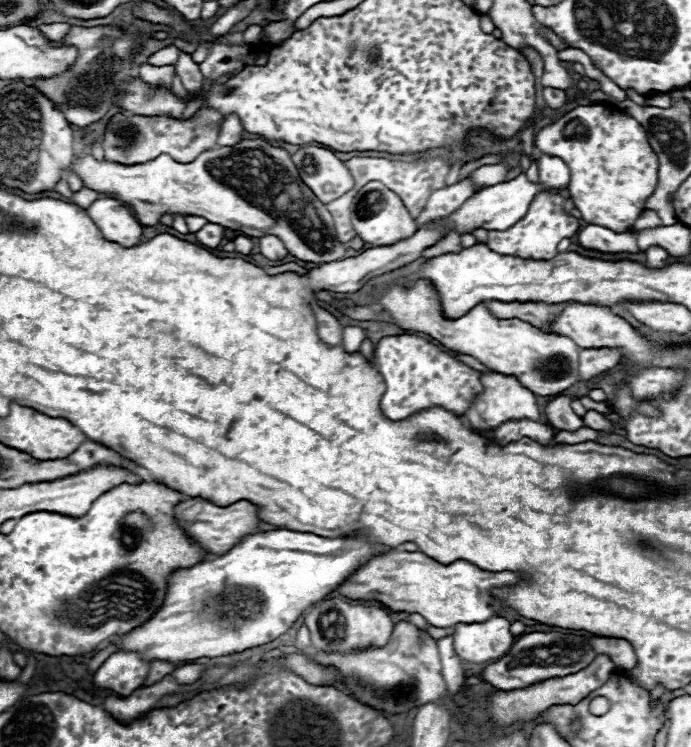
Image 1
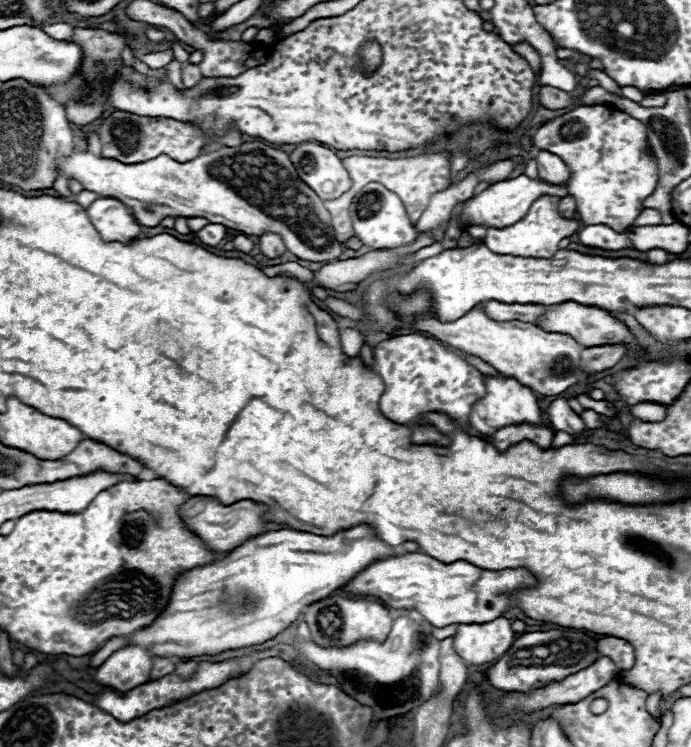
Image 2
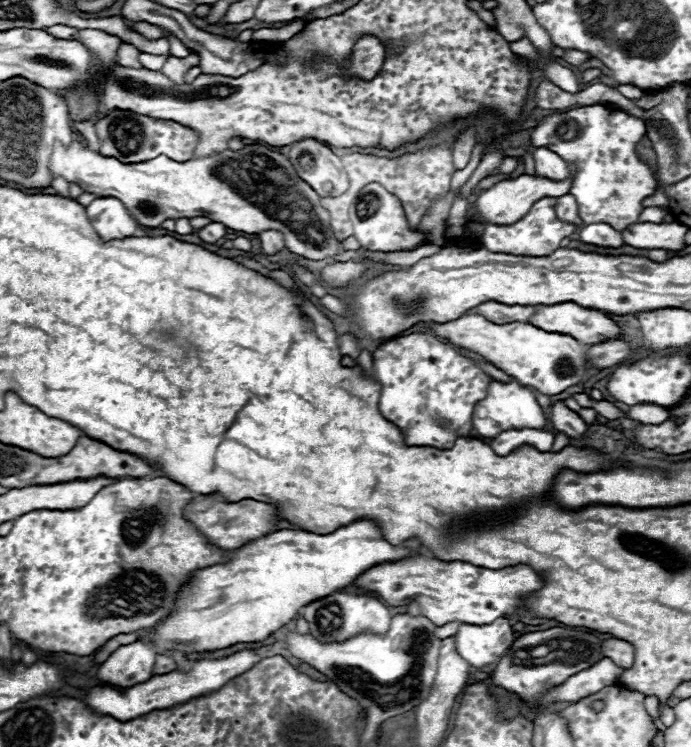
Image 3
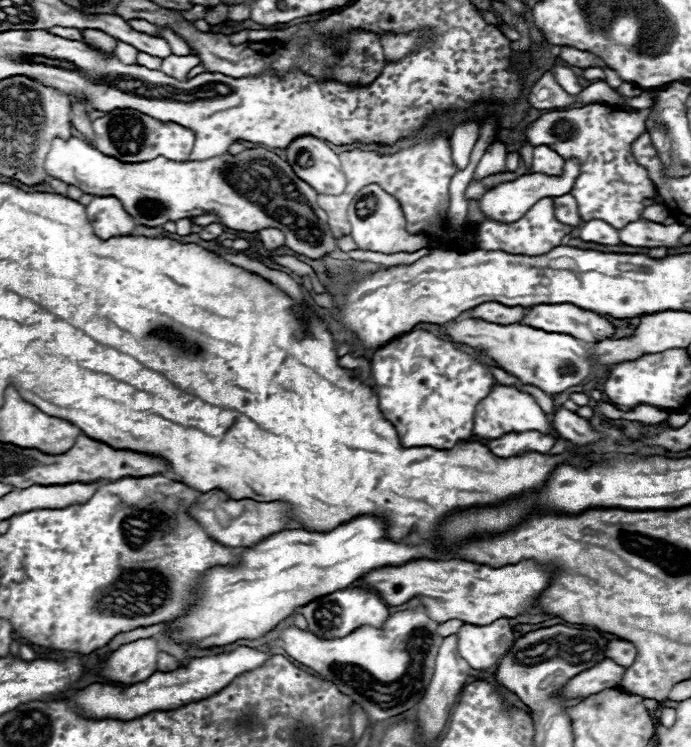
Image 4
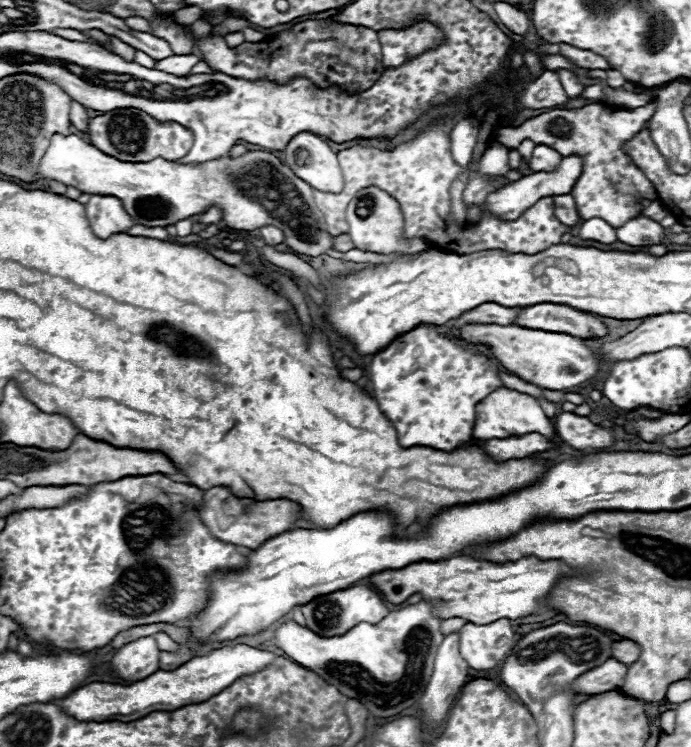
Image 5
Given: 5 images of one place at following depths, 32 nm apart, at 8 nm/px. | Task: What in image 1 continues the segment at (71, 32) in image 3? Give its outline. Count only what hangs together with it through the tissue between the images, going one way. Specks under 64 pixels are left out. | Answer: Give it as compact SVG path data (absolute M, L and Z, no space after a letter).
M40 24L40 26L38 26L38 30L40 30L42 34L46 34L50 40L60 40L60 38L64 38L70 28L72 28L70 24Z

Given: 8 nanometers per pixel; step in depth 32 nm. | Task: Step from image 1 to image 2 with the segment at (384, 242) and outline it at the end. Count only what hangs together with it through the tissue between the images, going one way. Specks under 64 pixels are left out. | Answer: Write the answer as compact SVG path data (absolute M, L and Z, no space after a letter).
M370 182L358 192L350 208L350 220L354 226L354 236L370 250L384 250L384 248L388 250L392 246L406 246L418 234L418 230L410 224L410 218L400 198L378 182Z

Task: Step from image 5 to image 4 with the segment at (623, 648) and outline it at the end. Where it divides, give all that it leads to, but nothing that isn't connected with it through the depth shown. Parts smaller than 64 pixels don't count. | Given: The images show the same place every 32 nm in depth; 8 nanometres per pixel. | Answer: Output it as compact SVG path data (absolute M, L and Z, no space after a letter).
M612 640L610 644L608 644L608 658L612 658L614 662L618 662L618 664L622 664L622 666L632 666L632 662L636 660L636 654L638 654L638 650L636 650L636 646L632 644L632 642L628 642L628 640Z

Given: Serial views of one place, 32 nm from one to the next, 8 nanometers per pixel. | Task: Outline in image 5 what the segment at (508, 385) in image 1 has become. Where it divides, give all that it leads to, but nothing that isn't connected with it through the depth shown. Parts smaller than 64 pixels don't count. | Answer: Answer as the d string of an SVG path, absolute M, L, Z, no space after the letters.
M500 388L500 390L494 390L488 398L484 398L476 406L474 438L478 438L478 440L508 438L512 434L520 436L520 434L532 434L532 432L544 434L544 438L548 438L550 442L554 442L554 438L556 438L554 424L544 414L544 410L538 404L538 400L532 398L532 396L528 396L528 394L522 394L522 392L516 392L516 390L508 390L508 388Z

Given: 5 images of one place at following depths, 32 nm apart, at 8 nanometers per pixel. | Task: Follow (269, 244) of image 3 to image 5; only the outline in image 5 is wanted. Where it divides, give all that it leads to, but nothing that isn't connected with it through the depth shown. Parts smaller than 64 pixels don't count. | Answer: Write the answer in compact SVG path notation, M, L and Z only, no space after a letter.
M264 226L264 228L260 228L260 236L262 236L264 242L270 244L270 246L276 246L276 244L284 242L284 234L282 234L282 230L276 228L276 226Z

